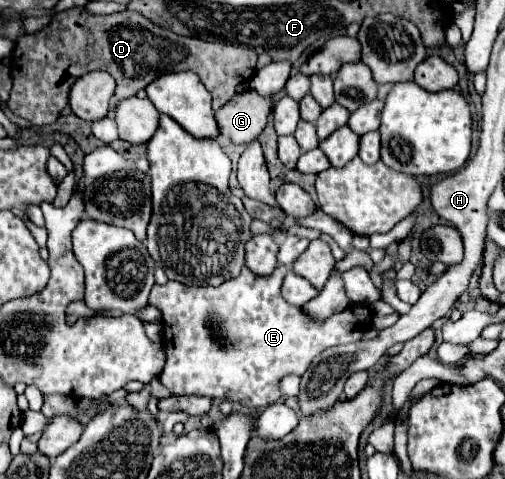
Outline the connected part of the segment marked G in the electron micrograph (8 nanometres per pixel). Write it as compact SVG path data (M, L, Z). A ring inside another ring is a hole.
M256 90L234 94L234 98L216 112L220 132L234 144L254 142L274 108L274 96L260 96Z

